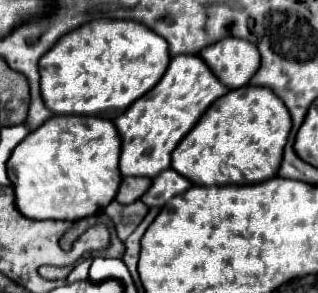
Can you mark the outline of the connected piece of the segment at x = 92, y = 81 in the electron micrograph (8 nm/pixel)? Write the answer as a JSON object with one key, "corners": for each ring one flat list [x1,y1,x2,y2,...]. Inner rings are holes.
{"corners":[[135,20,87,22,71,30,71,34,59,38,59,42,41,58,39,74,41,74,41,90,45,106,53,114,91,114,111,120,117,114,123,114,137,98,141,98,161,80,161,76,169,66,169,60,171,56,167,50,167,42,141,22]]}

